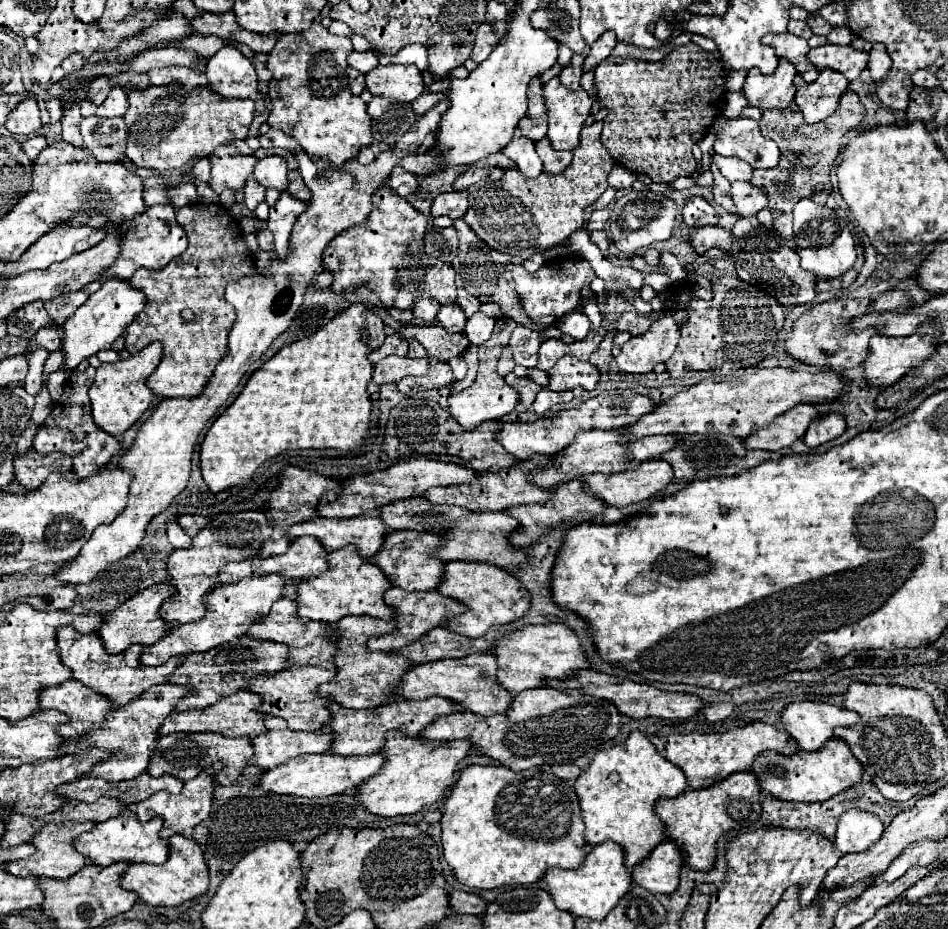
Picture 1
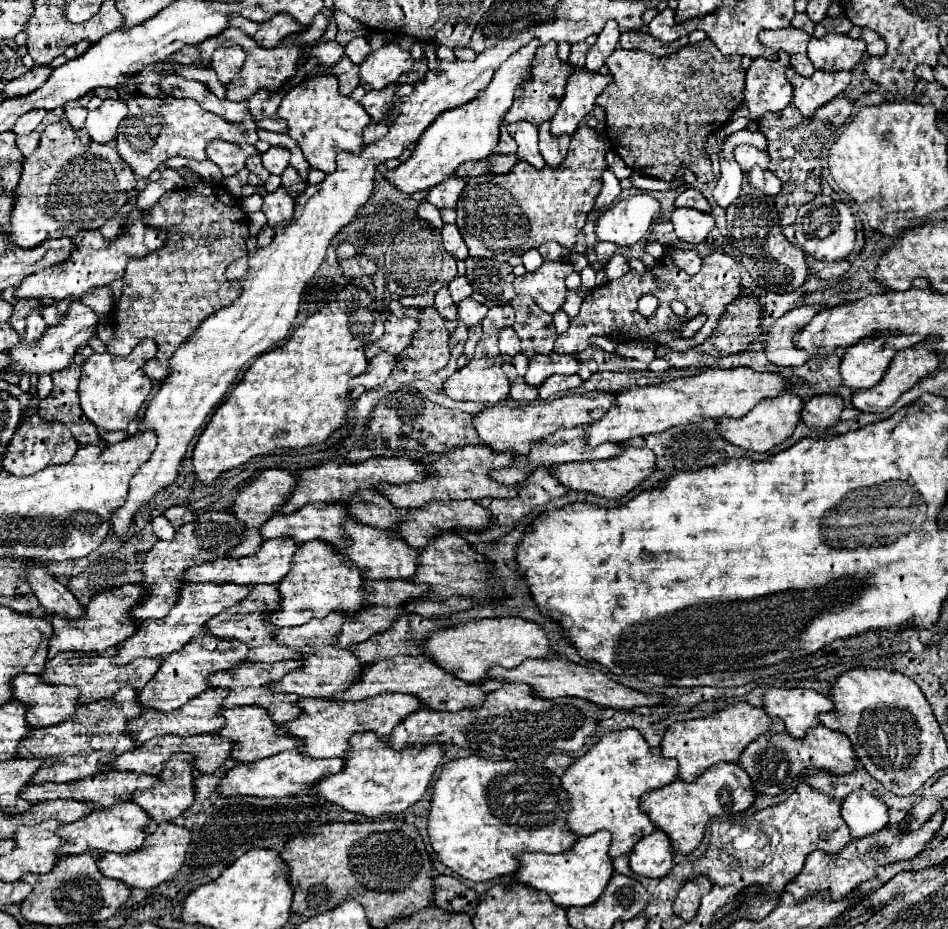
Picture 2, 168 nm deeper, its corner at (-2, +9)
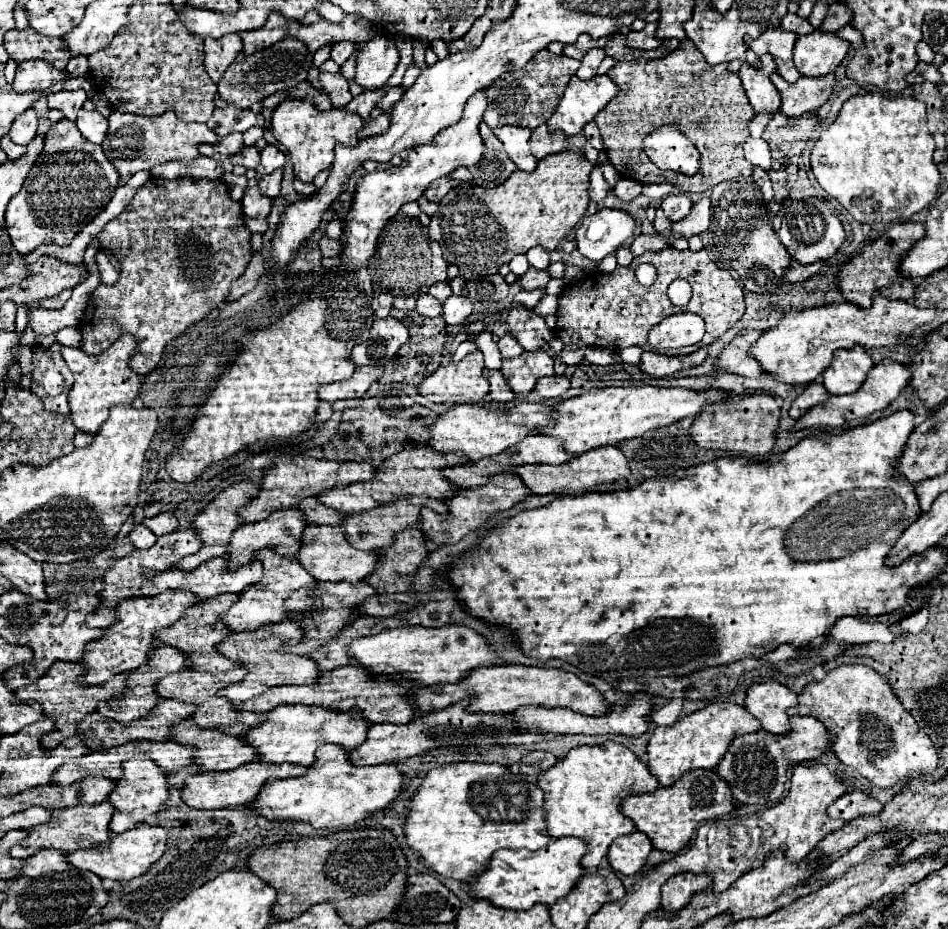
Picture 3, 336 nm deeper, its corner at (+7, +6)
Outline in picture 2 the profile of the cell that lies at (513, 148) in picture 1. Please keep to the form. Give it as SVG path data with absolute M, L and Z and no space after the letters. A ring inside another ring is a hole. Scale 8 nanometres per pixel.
M513 122L513 124L507 124L507 132L519 146L517 156L529 162L533 168L541 170L545 166L545 160L537 148L537 126L529 122Z

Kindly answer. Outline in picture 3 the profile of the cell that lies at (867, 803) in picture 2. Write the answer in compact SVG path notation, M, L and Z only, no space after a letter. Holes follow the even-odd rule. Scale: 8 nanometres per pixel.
M862 791L844 793L828 807L828 815L832 819L842 819L846 823L862 815L878 815L878 811L882 811L882 803Z

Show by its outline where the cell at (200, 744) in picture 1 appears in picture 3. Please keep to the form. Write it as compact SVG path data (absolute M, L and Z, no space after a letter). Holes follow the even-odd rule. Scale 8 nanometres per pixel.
M136 741L136 755L140 759L154 759L154 763L158 763L158 767L162 767L164 771L178 771L184 767L192 767L194 759L192 755L198 751L196 747L186 747L180 745L176 741Z

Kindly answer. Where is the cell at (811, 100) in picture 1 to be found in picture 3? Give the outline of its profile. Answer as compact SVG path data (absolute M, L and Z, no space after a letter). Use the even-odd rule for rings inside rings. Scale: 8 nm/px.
M780 73L770 75L774 87L782 95L782 107L780 111L788 117L800 117L804 113L818 111L832 95L836 75L824 75L820 79L808 79L800 77L796 83L786 83Z

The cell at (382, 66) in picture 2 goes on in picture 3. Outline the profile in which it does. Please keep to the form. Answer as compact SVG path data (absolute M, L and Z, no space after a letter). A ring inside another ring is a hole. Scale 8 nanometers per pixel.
M376 35L358 53L354 81L364 89L380 89L394 73L400 61L396 43L392 37Z

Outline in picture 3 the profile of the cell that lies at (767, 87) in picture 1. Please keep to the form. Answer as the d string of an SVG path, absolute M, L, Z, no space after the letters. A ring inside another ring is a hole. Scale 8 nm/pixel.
M762 55L760 61L760 67L742 63L738 75L754 113L776 113L780 109L780 93L770 81L770 73L776 71L776 63L770 55Z

